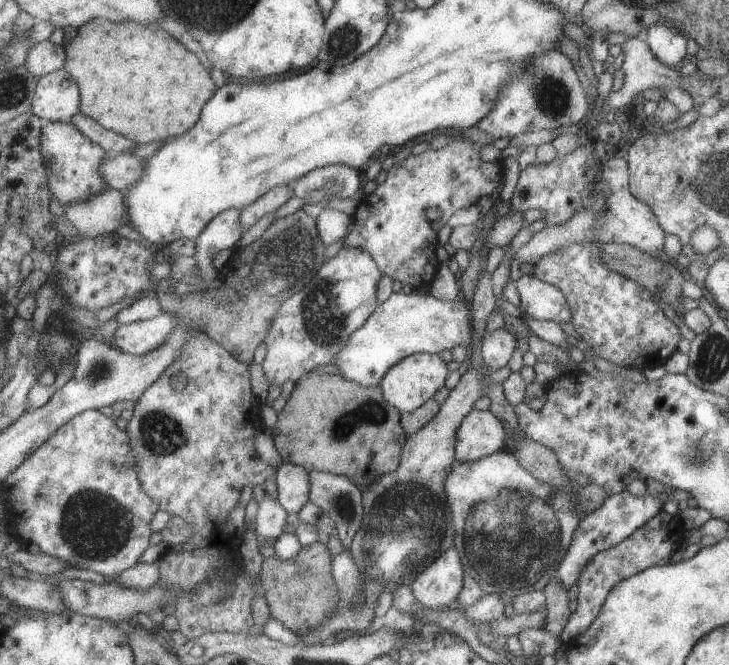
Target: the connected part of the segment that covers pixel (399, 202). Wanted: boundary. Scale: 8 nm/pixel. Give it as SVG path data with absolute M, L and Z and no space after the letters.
M460 135L443 149L429 149L394 164L387 180L358 206L355 228L345 246L369 250L386 277L411 284L414 289L433 286L442 264L438 258L440 225L426 220L426 210L438 208L444 223L459 211L478 205L484 196L500 193L507 183L505 164L482 160L483 147Z

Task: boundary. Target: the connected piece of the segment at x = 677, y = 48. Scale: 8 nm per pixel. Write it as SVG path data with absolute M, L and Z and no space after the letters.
M664 22L652 24L646 32L649 50L665 66L674 68L688 54L689 39Z

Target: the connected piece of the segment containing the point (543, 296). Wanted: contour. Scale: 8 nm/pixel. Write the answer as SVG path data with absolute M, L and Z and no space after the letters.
M535 274L521 277L516 286L526 317L558 324L572 322L574 312L566 294L558 286L540 280Z

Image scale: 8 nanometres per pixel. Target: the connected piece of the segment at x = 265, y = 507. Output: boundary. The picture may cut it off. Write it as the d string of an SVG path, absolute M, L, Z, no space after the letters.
M266 495L260 502L260 513L257 519L258 537L262 539L280 539L288 529L290 514L279 498Z

